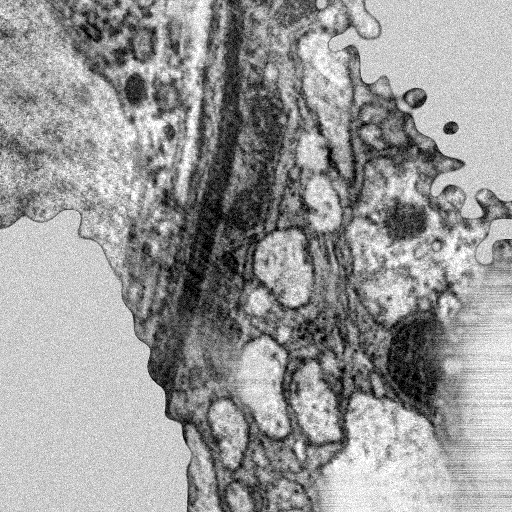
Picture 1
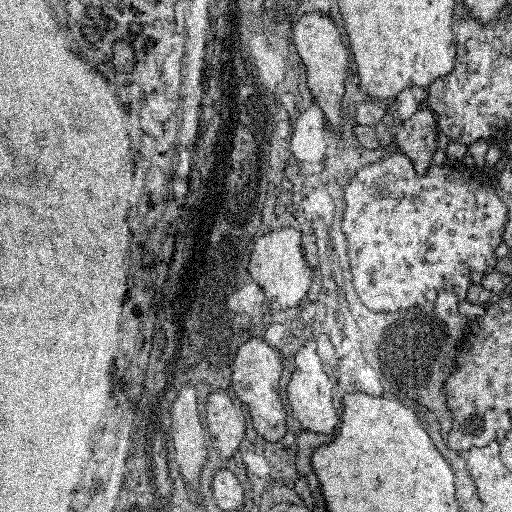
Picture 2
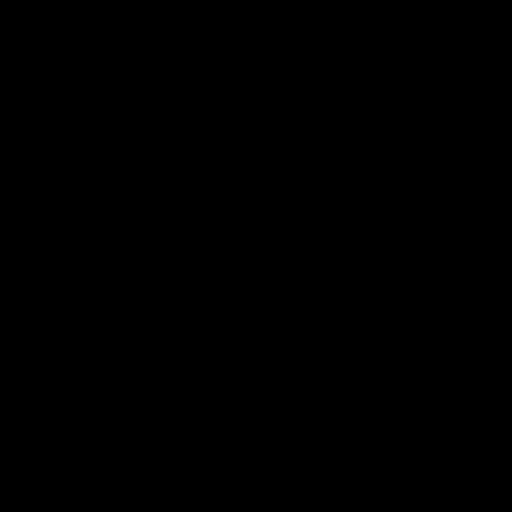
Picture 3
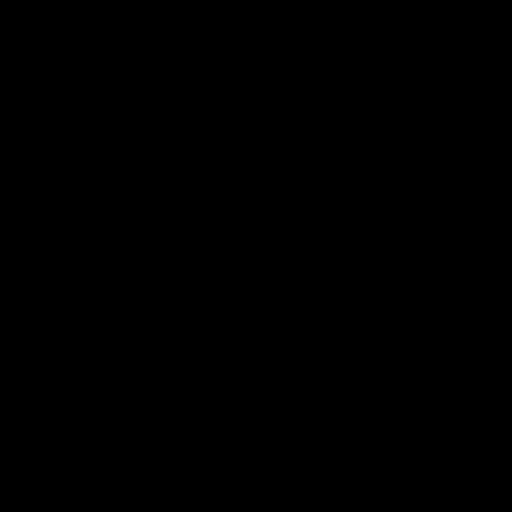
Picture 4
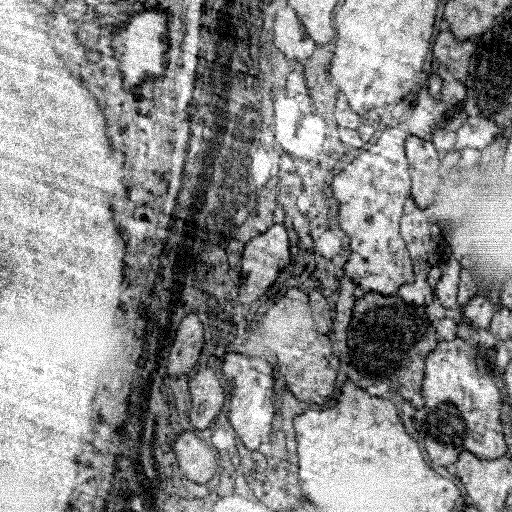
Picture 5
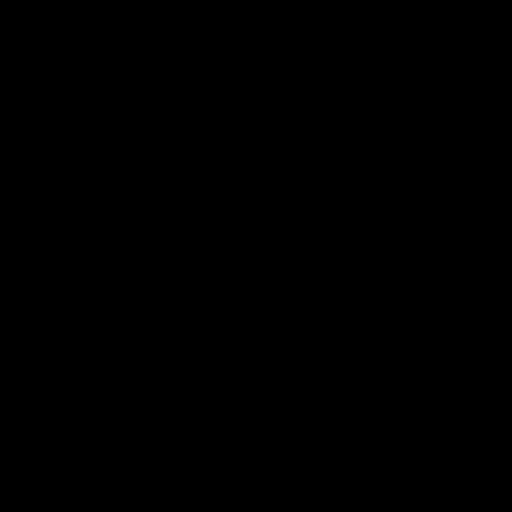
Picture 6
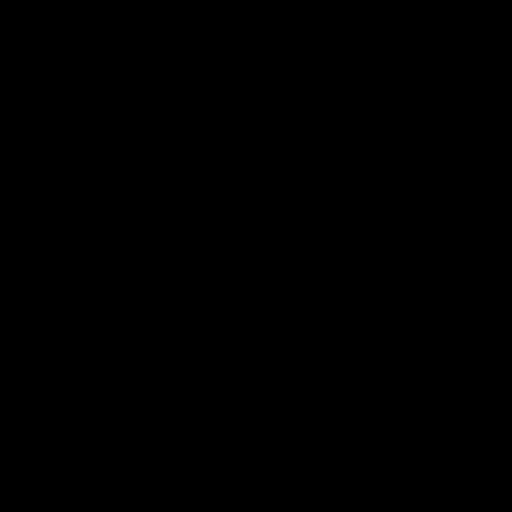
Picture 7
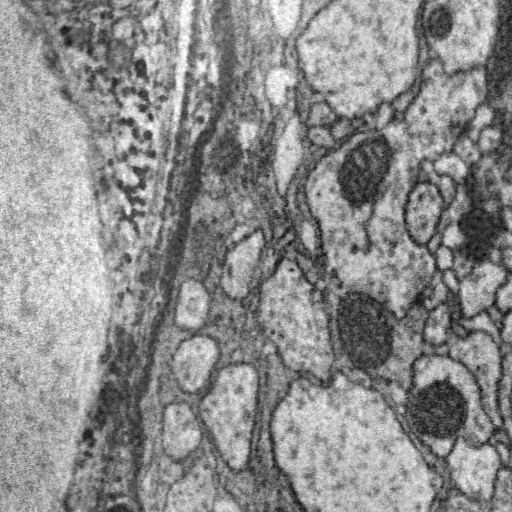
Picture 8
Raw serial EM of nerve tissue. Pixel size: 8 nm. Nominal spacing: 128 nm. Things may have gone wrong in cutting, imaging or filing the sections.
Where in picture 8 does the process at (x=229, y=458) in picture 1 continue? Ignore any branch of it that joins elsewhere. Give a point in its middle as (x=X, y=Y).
(x=192, y=366)

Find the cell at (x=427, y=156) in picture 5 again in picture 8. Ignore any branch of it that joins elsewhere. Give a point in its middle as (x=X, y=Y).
(x=425, y=205)

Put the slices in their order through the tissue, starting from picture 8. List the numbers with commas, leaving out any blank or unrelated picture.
8, 5, 2, 1

